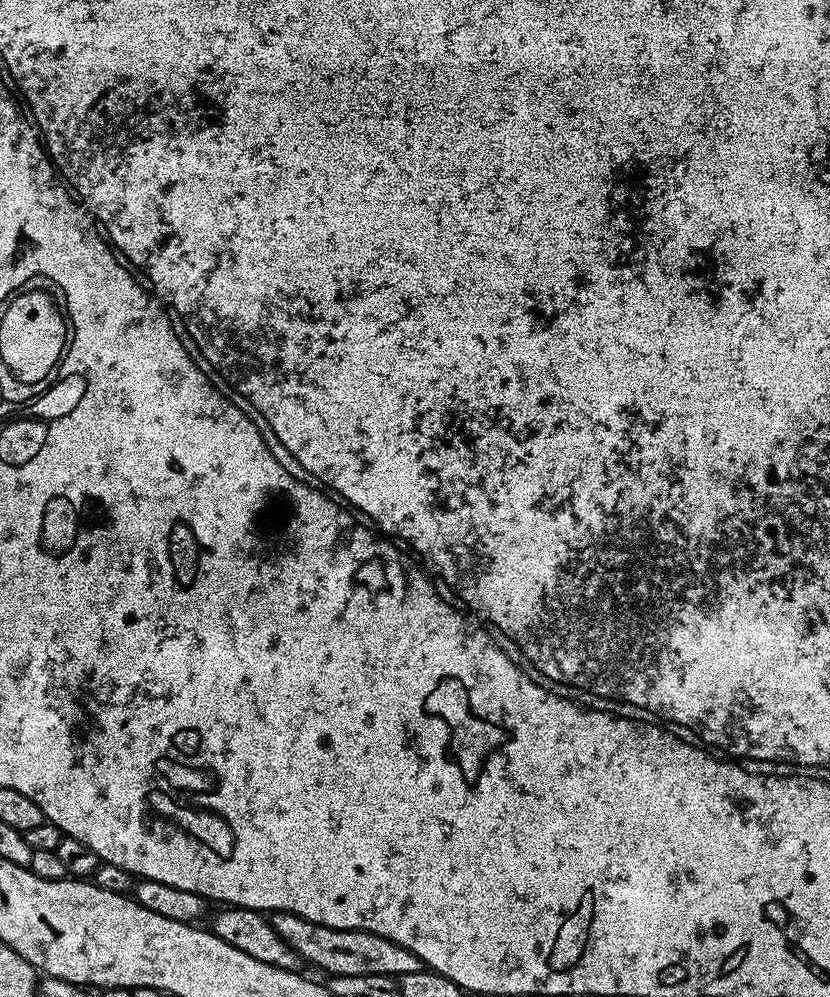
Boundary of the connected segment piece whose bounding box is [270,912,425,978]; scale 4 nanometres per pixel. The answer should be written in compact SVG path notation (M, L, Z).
M273 912L270 919L274 930L282 934L285 942L299 954L301 961L305 965L313 964L314 967L321 968L324 974L386 974L399 978L425 971L424 964L413 952L406 950L406 946L398 946L398 942L390 942L390 938L369 932L322 926L293 912Z

